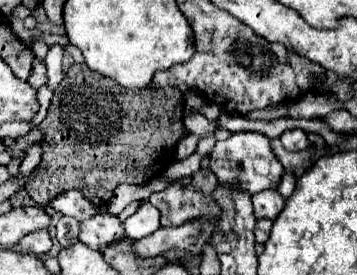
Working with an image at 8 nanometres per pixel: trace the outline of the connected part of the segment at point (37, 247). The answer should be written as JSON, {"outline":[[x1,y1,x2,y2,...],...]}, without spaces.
{"outline":[[37,230,27,234,17,246,21,246,21,250,27,254,45,254,51,248,51,238,47,230]]}

